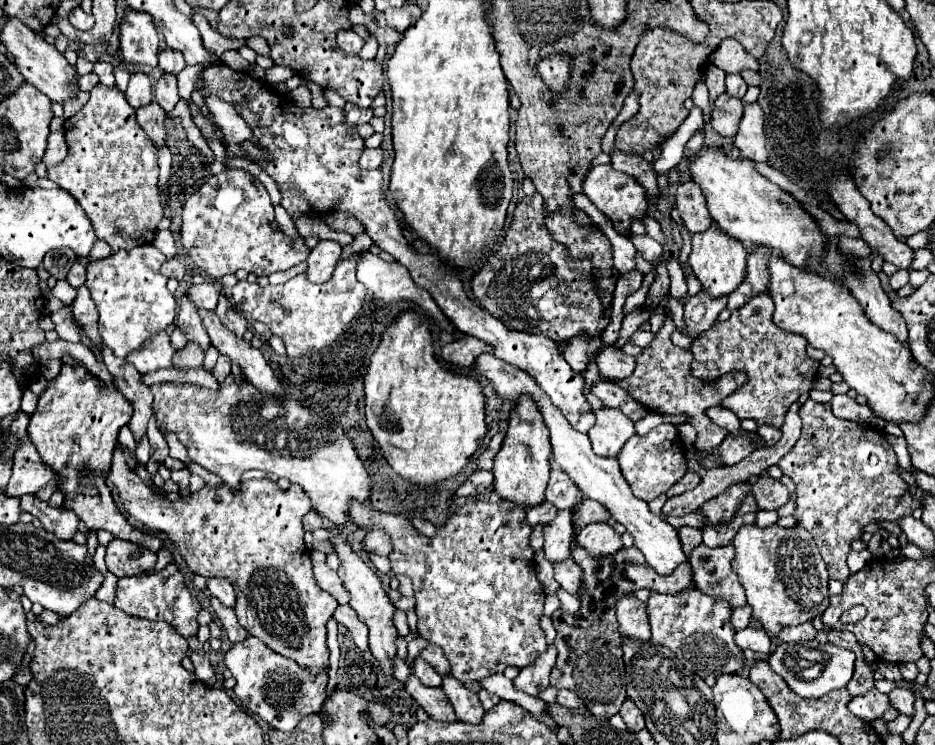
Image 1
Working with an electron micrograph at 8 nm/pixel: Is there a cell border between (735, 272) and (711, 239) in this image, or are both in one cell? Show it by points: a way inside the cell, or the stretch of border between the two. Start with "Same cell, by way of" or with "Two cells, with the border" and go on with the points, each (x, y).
Same cell, by way of (721, 256)

